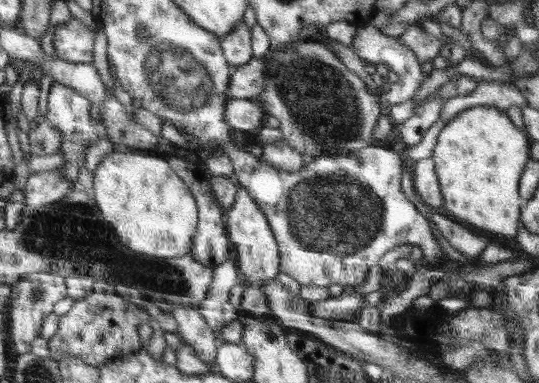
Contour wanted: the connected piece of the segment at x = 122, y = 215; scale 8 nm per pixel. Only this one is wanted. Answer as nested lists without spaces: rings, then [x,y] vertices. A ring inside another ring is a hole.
[[[111,152],[94,171],[94,200],[119,240],[129,249],[161,258],[190,253],[198,207],[186,183],[154,152]]]

